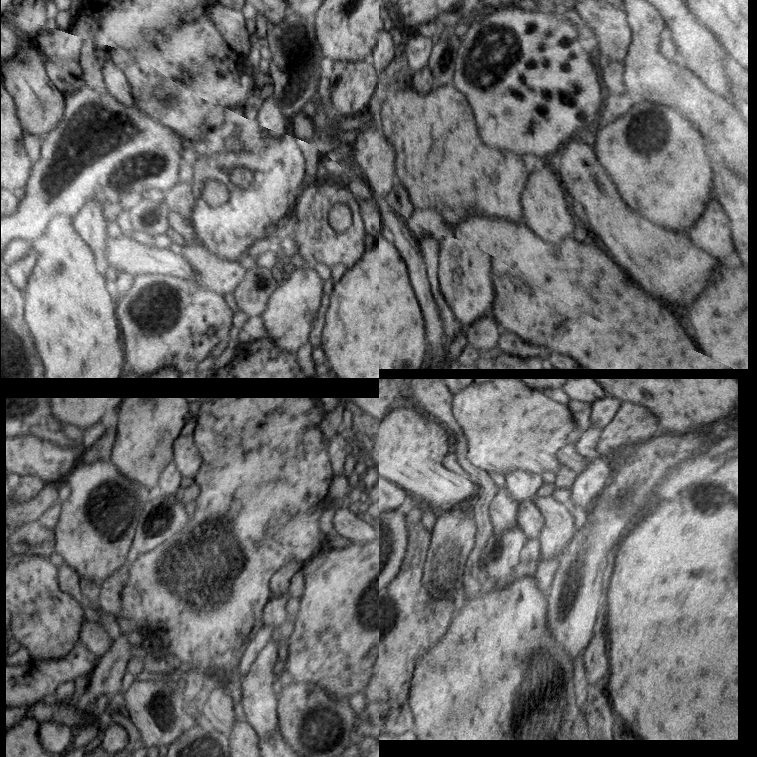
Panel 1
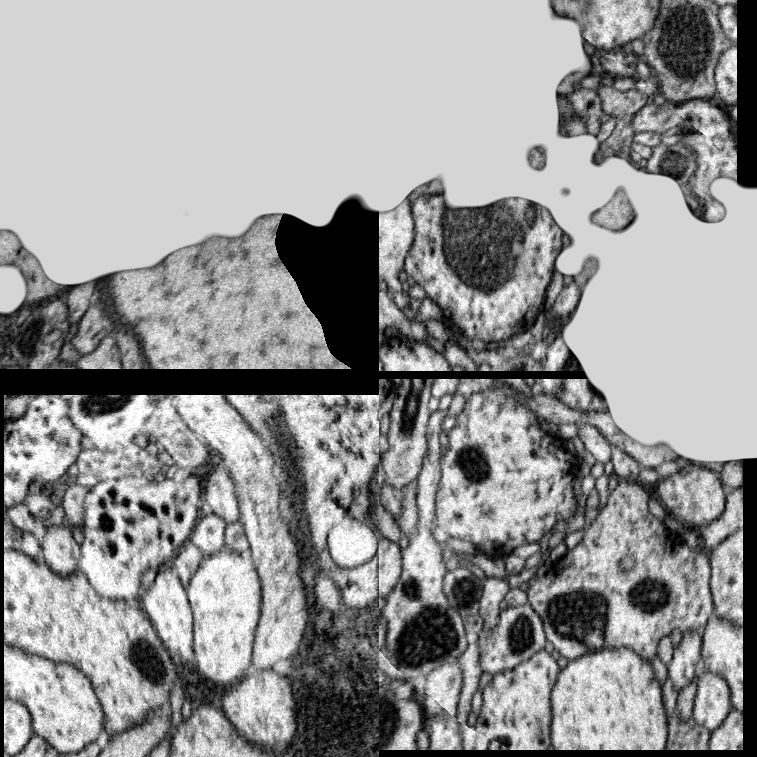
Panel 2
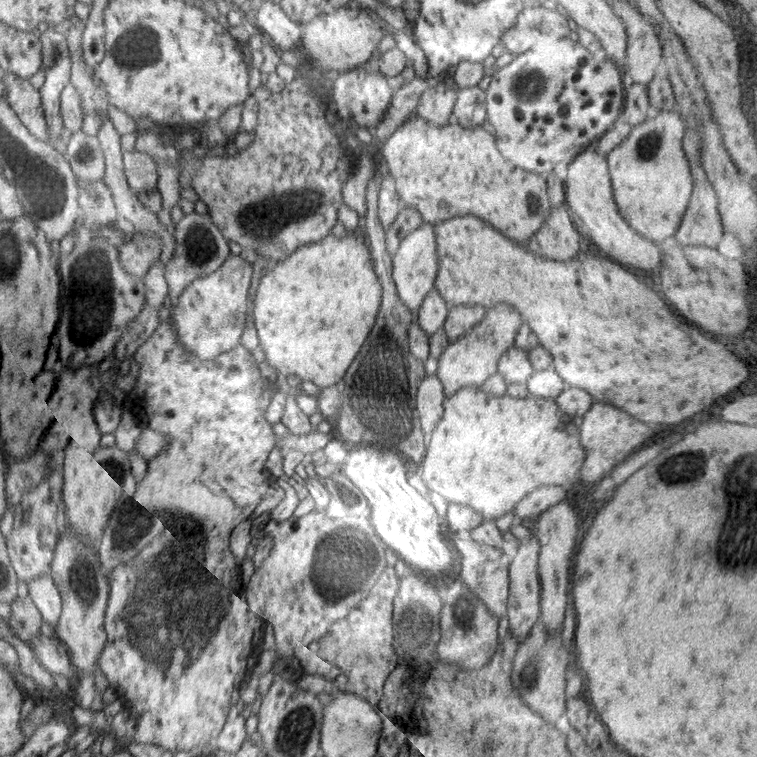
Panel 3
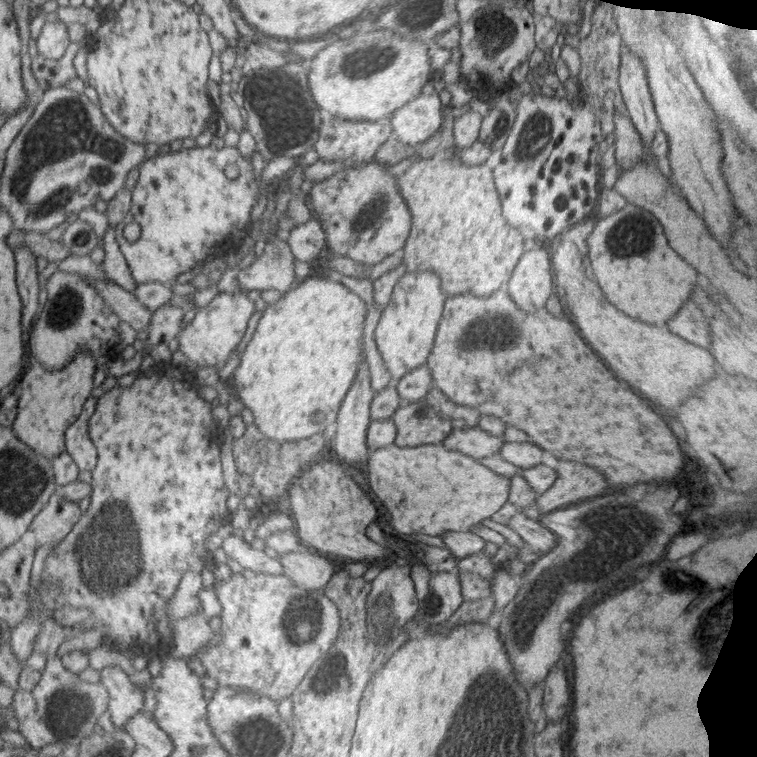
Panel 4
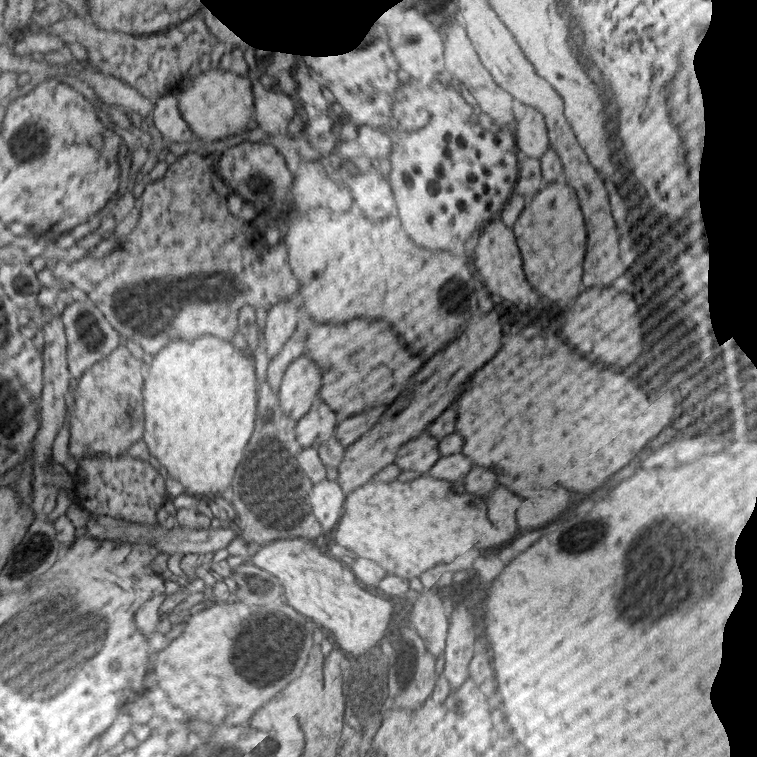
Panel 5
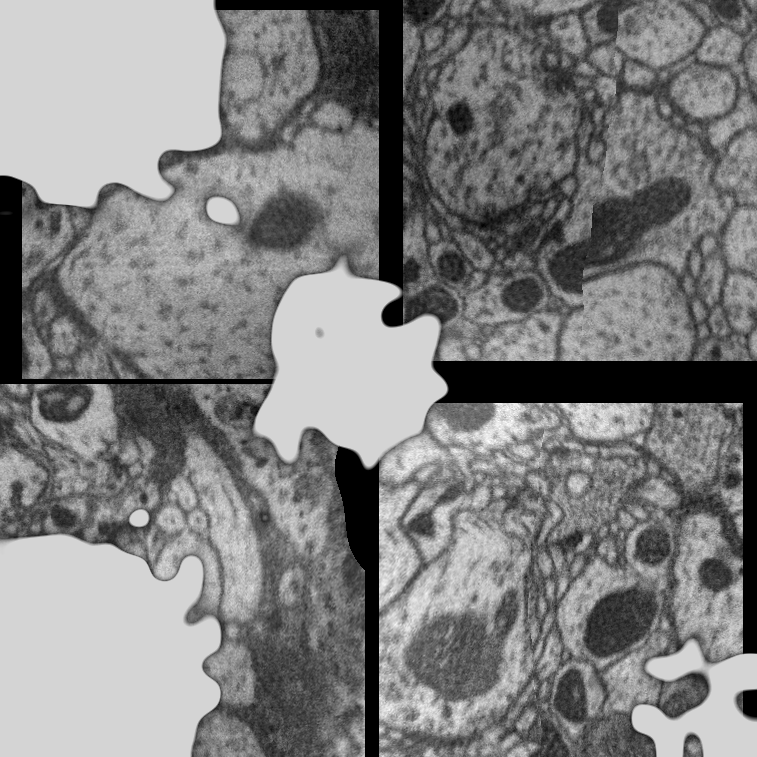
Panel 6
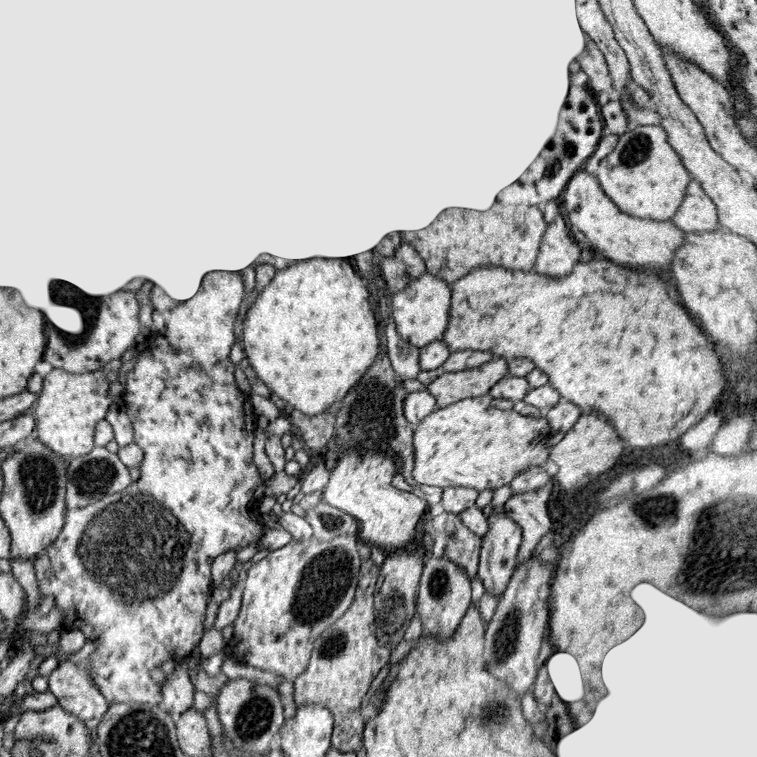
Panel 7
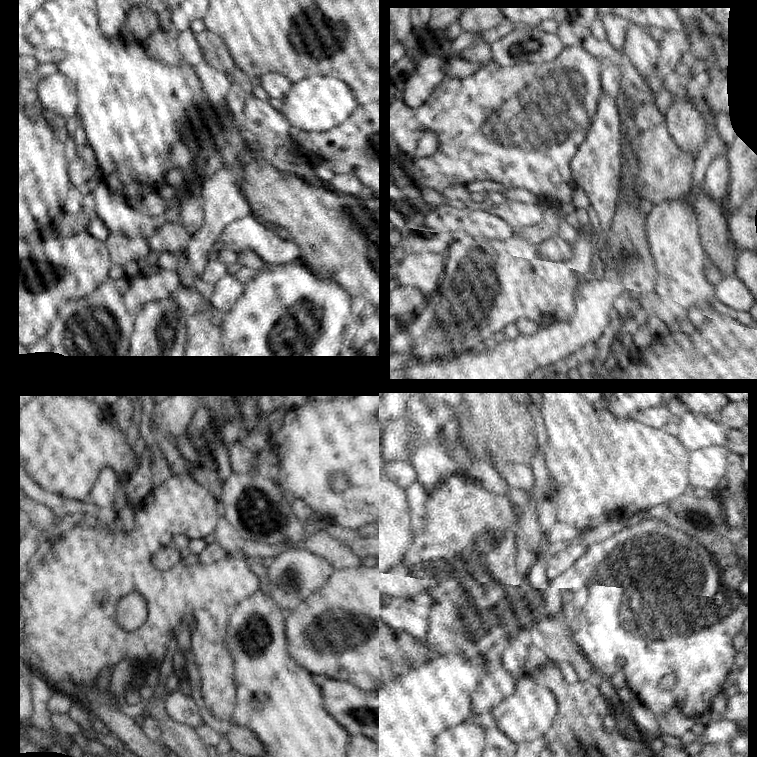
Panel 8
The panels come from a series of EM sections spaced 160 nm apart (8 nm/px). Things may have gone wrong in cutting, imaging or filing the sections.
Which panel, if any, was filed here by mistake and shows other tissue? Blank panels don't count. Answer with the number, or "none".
8

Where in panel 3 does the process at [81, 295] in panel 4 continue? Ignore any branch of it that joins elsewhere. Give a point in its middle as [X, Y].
[98, 297]

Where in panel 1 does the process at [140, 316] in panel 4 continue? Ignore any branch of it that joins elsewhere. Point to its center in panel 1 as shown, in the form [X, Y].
[126, 255]

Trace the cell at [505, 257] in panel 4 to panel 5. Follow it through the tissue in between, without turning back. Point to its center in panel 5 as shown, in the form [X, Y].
[346, 267]

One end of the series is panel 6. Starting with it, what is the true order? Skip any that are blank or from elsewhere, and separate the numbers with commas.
6, 2, 5, 3, 7, 1, 4

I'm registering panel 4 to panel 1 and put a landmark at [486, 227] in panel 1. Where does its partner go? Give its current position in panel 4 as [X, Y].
[465, 306]

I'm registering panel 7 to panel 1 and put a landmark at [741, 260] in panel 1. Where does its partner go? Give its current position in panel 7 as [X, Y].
[735, 239]

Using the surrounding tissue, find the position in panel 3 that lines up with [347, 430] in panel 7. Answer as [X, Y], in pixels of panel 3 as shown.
[366, 404]

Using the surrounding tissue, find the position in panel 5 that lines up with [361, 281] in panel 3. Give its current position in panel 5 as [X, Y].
[253, 382]

